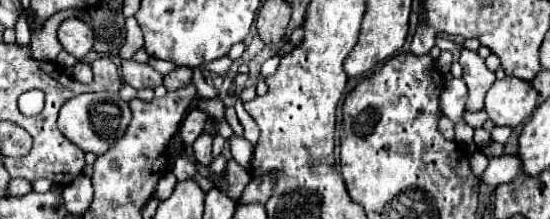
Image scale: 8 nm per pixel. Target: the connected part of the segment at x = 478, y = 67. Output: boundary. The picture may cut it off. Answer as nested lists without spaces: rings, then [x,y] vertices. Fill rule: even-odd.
[[[466,48],[460,50],[458,58],[462,70],[464,70],[464,82],[468,86],[468,100],[466,100],[466,112],[480,112],[484,106],[484,96],[488,88],[494,84],[496,76],[490,72],[484,64],[484,60]]]

